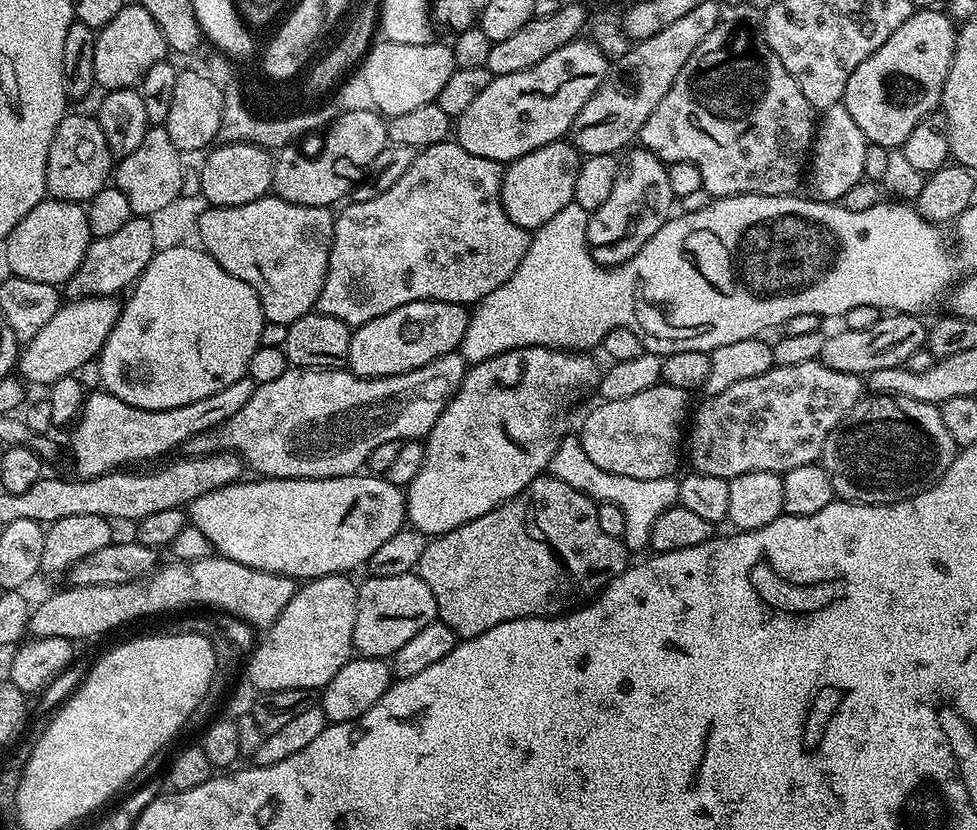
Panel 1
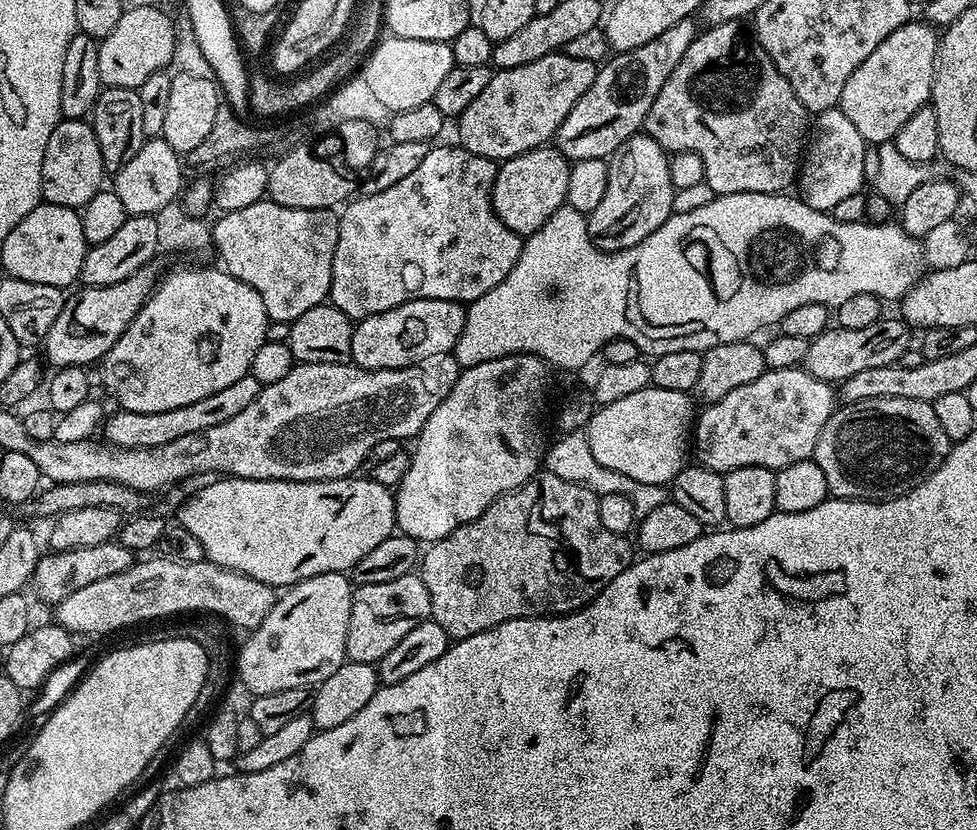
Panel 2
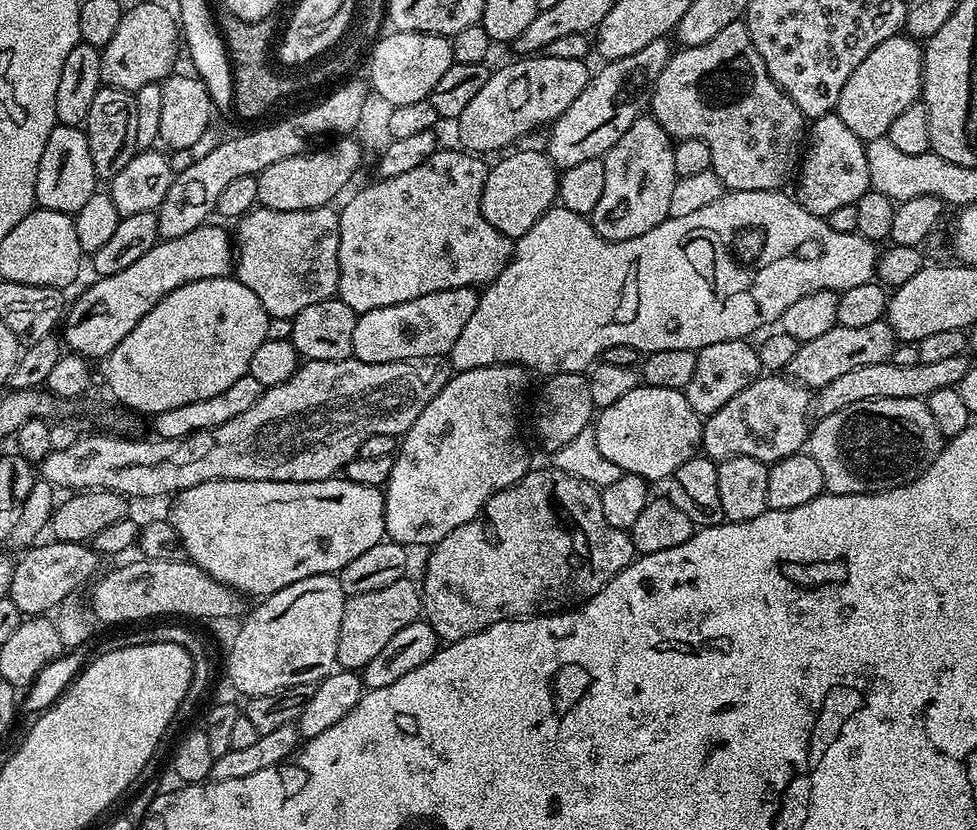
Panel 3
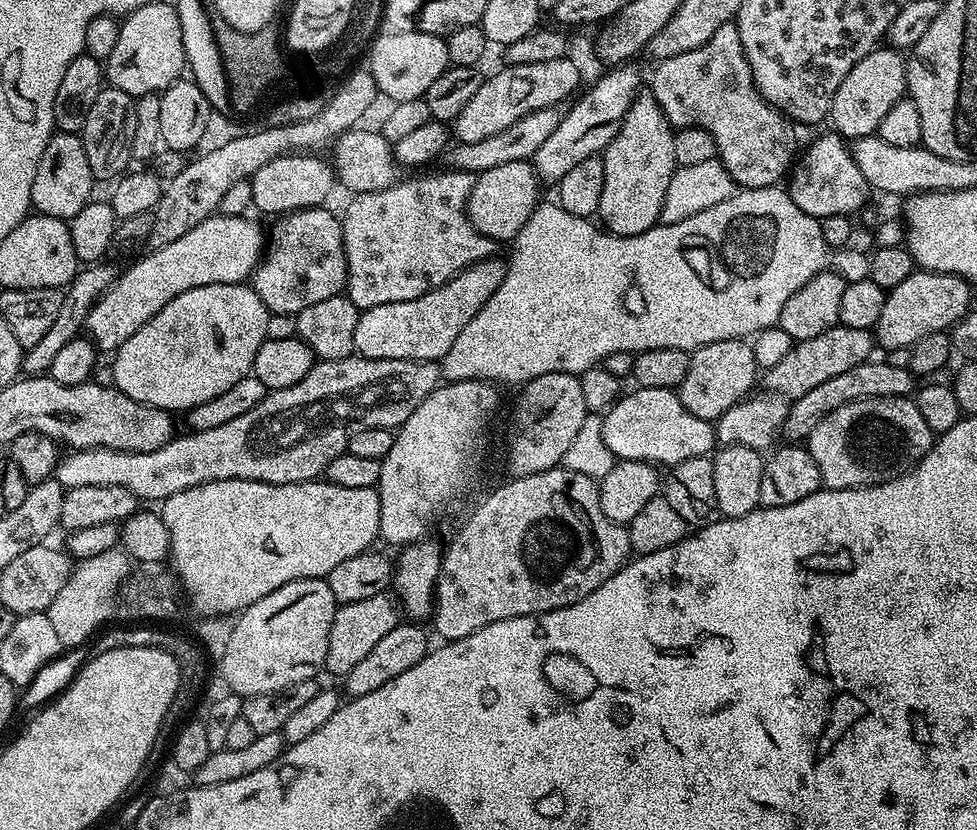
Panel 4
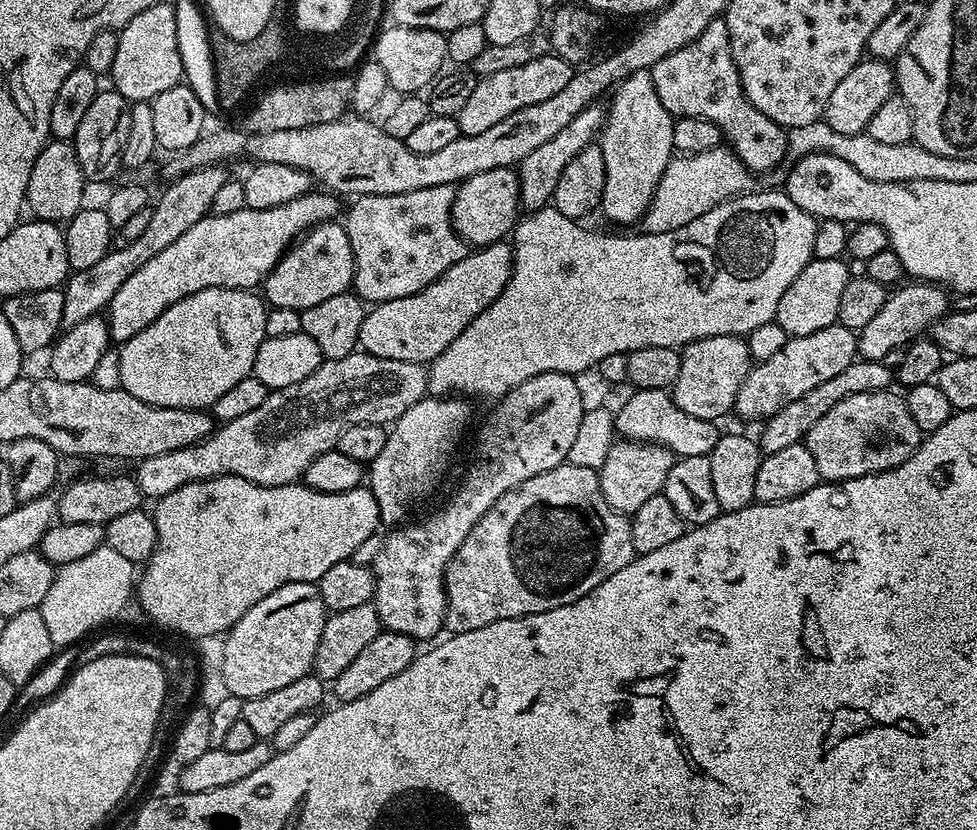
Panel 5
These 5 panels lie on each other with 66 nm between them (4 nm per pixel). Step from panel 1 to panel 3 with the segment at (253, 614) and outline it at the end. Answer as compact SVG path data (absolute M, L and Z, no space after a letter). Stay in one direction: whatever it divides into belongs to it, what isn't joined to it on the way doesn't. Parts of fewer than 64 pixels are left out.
M184 558L175 560L135 559L129 564L122 565L121 568L114 569L104 577L101 575L91 585L93 588L90 612L93 617L96 615L102 623L124 624L127 620L148 622L152 620L151 616L162 616L158 618L193 616L196 620L207 622L219 617L243 617L245 615L245 597L232 588L227 588L210 574L203 572L197 564Z

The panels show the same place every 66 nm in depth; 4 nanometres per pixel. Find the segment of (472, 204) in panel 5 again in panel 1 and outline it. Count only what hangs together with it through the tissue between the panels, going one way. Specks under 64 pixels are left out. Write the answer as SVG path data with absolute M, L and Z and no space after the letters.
M561 138L546 146L538 146L530 154L522 154L522 158L511 161L504 168L500 191L506 218L529 230L550 222L550 218L554 218L562 206L574 201L574 182L578 182L581 159L582 153L567 139Z

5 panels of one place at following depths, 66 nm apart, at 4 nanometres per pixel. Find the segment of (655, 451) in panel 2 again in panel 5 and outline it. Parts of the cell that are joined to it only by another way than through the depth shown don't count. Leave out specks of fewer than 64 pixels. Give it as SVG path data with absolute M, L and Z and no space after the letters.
M642 388L631 393L633 396L619 409L615 409L616 432L625 441L641 444L660 444L669 448L673 457L708 456L719 442L722 432L711 420L694 418L694 414L686 414L686 410L678 410L671 395L665 389L650 390Z

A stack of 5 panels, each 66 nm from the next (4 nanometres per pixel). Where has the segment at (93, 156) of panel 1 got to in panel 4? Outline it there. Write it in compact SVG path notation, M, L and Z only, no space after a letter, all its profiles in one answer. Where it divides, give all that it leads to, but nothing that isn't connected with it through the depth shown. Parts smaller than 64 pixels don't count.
M57 131L50 138L46 150L42 150L42 162L38 162L38 170L34 170L32 208L41 216L70 222L74 214L88 204L93 181L90 162L86 159L86 146L80 141L79 135Z

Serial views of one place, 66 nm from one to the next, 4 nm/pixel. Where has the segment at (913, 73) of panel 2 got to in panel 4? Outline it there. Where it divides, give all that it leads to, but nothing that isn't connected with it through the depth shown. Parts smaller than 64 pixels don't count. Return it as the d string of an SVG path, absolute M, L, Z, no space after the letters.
M877 46L846 78L842 78L842 86L834 94L834 102L830 113L830 124L845 141L851 142L863 136L874 136L886 110L894 106L894 102L905 99L908 86L908 65L905 57L891 46Z

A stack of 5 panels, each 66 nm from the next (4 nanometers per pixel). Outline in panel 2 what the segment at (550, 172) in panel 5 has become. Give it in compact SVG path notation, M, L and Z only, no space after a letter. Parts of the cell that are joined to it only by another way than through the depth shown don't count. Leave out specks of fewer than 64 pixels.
M692 18L682 20L651 39L646 45L629 52L617 52L599 65L594 82L590 82L590 90L586 90L586 94L582 94L582 98L574 102L574 110L566 114L562 126L554 137L555 147L560 149L560 153L569 162L586 158L611 158L629 138L643 129L646 114L650 114L650 106L654 106L654 98L658 98L658 90L666 86L666 78L674 74L674 66L682 62L682 54L690 50L690 46L697 38L698 27L696 28L695 23L697 24L697 21Z

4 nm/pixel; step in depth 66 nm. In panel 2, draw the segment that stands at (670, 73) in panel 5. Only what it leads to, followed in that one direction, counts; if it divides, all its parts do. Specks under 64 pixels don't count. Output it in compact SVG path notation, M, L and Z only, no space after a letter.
M738 20L722 22L705 27L697 35L690 50L686 50L686 54L682 54L682 62L678 62L678 66L674 66L674 74L670 74L670 78L666 78L666 86L662 86L662 90L658 90L658 98L654 98L654 106L650 106L650 114L646 114L644 119L643 131L654 142L658 142L658 146L664 148L668 154L673 152L698 154L698 158L702 158L702 166L704 167L704 183L710 186L710 190L715 195L770 194L771 192L784 194L791 189L788 187L791 184L793 187L798 180L802 157L806 151L806 141L810 136L810 113L807 108L802 106L802 102L798 102L798 94L794 94L794 86L790 86L790 82L786 82L786 78L782 78L778 66L774 66L774 62L770 62L770 54L766 54L766 50L762 50L755 35L749 29L747 32L743 28L744 26Z

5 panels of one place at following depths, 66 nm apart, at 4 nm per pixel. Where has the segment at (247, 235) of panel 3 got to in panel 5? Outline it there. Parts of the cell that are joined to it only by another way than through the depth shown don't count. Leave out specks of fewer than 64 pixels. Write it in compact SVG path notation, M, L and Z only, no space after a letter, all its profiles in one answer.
M325 222L305 232L299 243L289 248L280 257L272 273L264 279L262 296L271 307L298 310L302 313L310 306L318 306L318 302L326 302L326 298L334 298L334 294L342 294L349 291L352 288L353 278L354 250L350 250L348 232L345 230L343 223Z

